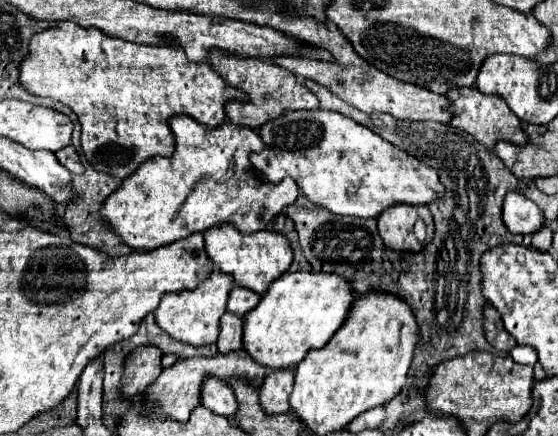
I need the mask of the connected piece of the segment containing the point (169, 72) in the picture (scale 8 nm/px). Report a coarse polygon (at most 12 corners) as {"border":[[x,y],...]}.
{"border":[[62,21],[20,83],[68,105],[96,171],[170,157],[172,115],[248,99],[210,63]]}

